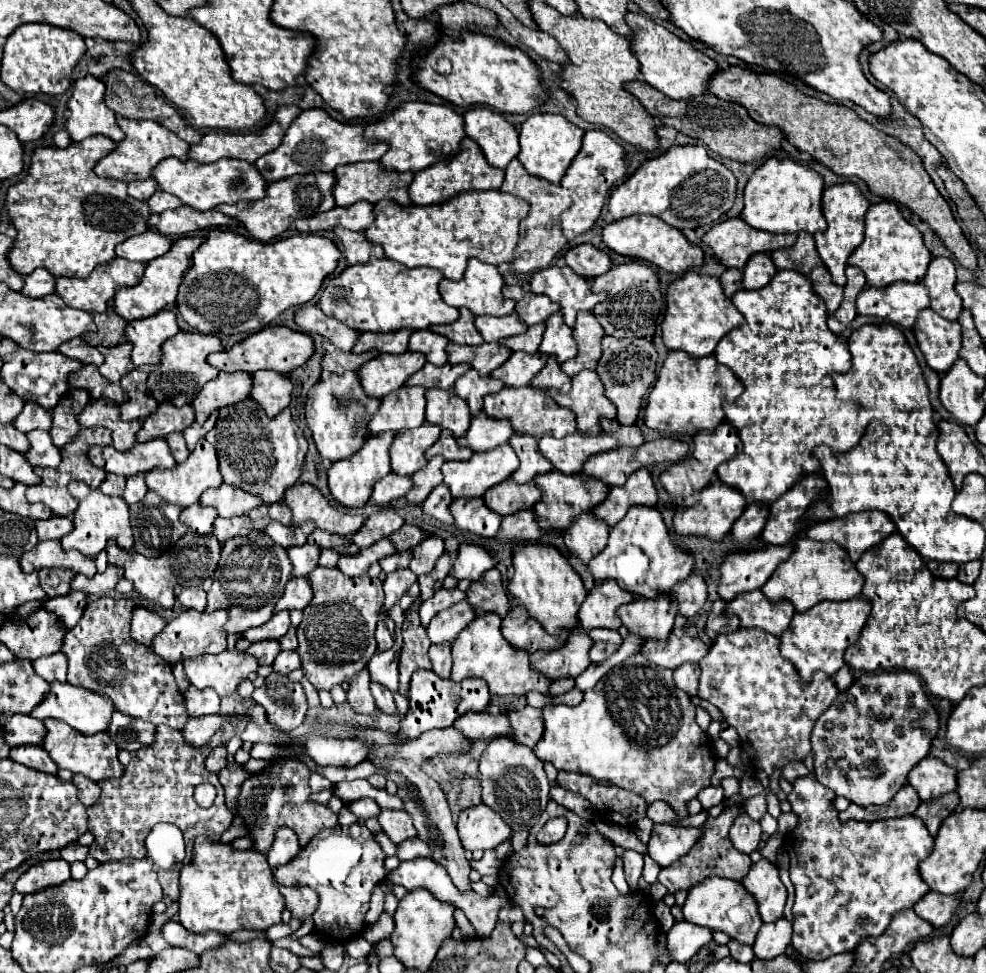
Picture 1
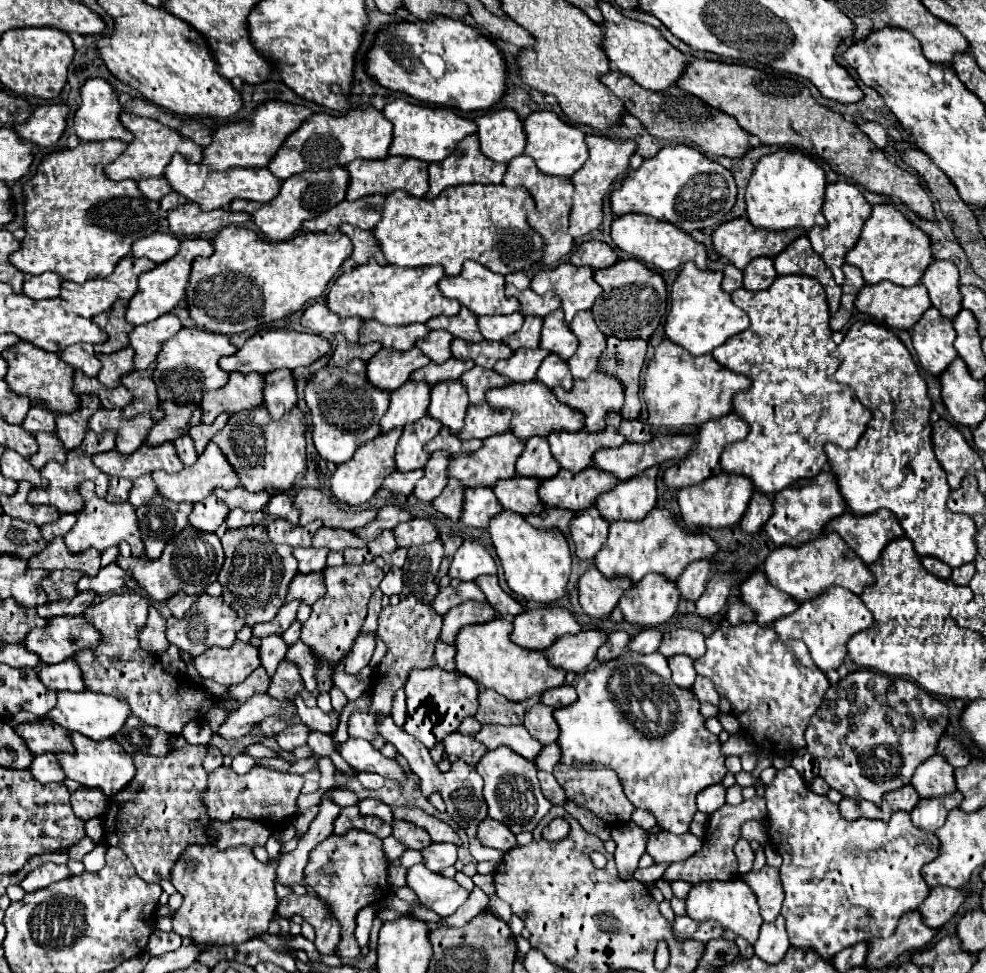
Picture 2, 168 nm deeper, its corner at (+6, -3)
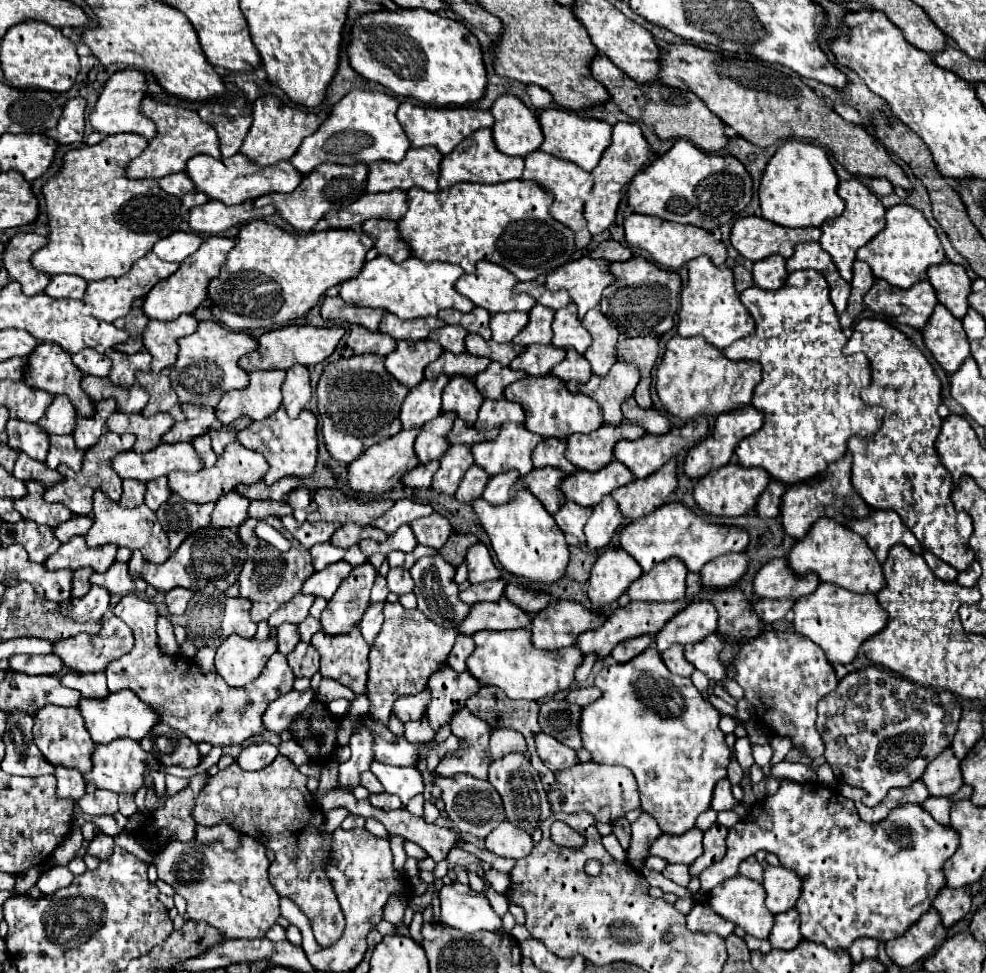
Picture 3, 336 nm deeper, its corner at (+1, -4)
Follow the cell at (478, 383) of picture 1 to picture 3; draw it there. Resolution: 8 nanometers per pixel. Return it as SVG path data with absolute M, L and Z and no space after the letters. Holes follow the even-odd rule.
M490 363L488 369L484 369L482 373L478 373L474 377L474 385L476 389L486 397L486 399L500 399L504 387L508 387L510 383L522 379L524 373L522 371L512 371L510 367L502 367L498 363Z

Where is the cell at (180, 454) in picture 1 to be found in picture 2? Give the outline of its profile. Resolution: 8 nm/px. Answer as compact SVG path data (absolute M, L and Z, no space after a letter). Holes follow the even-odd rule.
M185 434L185 436L179 436L177 440L173 440L173 444L175 444L175 448L177 448L177 454L179 454L179 458L181 458L181 462L185 464L185 466L191 466L191 464L195 464L197 462L197 450L195 450L195 444L193 444L193 440Z

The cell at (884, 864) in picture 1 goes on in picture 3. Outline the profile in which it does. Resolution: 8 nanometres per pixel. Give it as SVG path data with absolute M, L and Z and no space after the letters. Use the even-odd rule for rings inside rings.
M782 779L776 795L756 803L750 817L746 817L746 821L738 821L730 829L726 845L726 857L700 873L700 889L704 893L710 893L716 885L734 877L738 873L738 865L756 851L764 849L776 853L780 863L798 873L802 879L802 893L796 901L802 939L822 943L832 951L846 951L860 937L872 937L876 941L900 937L932 907L934 897L946 885L942 865L956 851L958 835L952 827L938 825L926 811L920 809L920 805L898 807L884 821L870 825L858 817L854 803L836 791L822 787L820 783L796 783Z

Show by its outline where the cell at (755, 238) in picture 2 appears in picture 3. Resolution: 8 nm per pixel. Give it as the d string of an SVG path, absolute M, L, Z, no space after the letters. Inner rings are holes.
M742 217L730 231L732 247L750 261L760 261L770 255L782 255L788 259L794 253L794 245L802 241L818 241L820 229L788 229L774 225L762 217Z

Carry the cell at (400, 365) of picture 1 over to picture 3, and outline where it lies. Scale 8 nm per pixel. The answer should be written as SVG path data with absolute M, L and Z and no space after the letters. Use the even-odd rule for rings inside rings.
M398 341L396 349L386 355L386 371L412 389L424 379L424 367L440 355L442 349L434 341Z

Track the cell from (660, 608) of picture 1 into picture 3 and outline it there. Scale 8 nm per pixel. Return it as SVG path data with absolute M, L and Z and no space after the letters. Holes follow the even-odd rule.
M666 561L666 565L656 565L650 573L638 577L628 587L628 595L632 601L672 603L684 597L684 589L686 567L682 561Z

